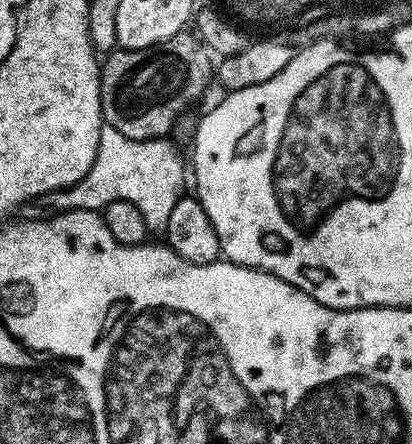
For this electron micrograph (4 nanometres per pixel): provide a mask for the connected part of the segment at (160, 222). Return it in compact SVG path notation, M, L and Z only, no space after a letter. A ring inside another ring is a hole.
M102 125L99 148L91 172L87 172L87 176L79 184L48 195L47 202L50 202L57 212L101 212L107 204L115 204L115 200L127 200L127 204L135 204L135 208L143 212L143 220L147 220L147 228L151 232L164 232L171 211L186 193L185 178L187 182L186 159L185 162L181 159L180 152L169 141L168 137L131 140L131 136L123 136L119 128Z

